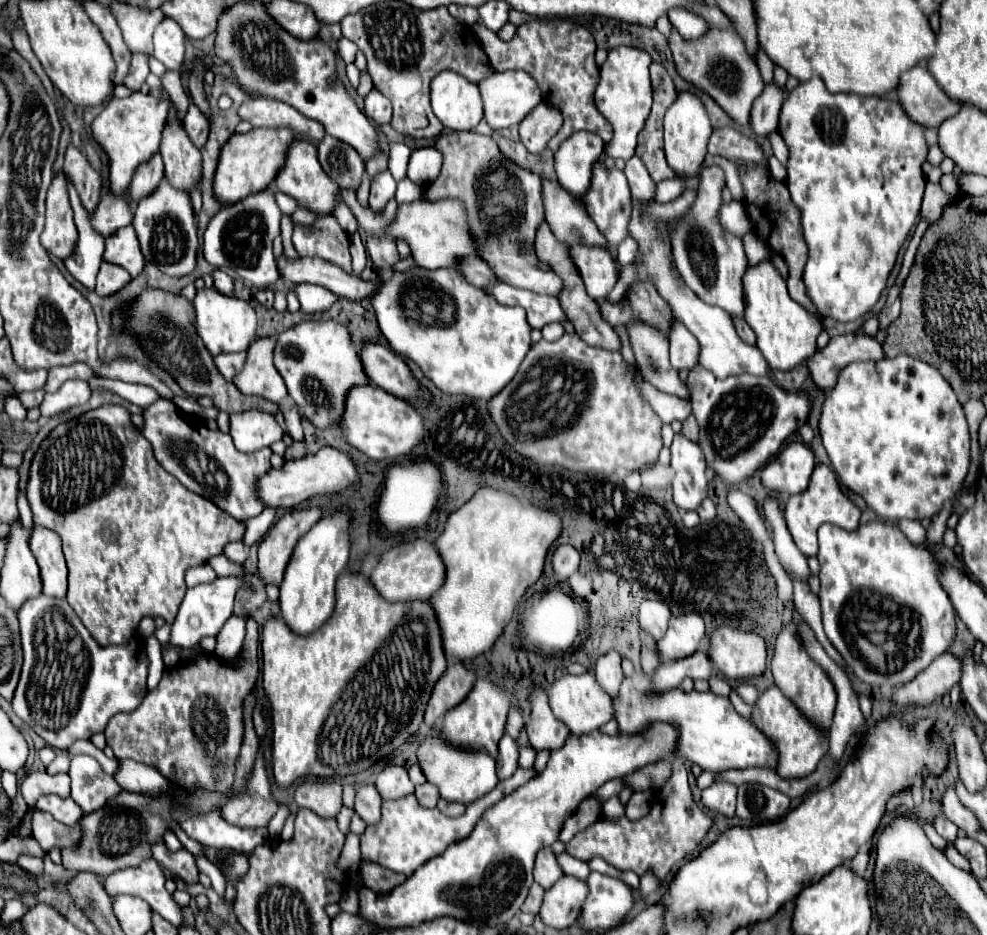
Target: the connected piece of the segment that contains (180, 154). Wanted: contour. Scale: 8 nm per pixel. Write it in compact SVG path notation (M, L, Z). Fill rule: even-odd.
M170 106L168 120L162 132L160 152L166 166L166 178L176 188L186 188L188 192L200 180L202 156L200 150L192 144L186 130L182 128L180 118L176 116L176 106Z

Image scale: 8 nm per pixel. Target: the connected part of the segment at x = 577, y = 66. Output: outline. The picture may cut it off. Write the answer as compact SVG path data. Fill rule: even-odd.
M550 18L546 22L532 20L532 22L524 22L522 26L518 26L516 36L510 42L500 40L484 24L474 24L474 32L498 72L500 70L524 70L534 80L538 80L538 86L542 88L542 96L546 98L546 102L554 104L562 112L564 124L560 132L548 142L548 150L552 154L560 148L560 144L570 134L578 130L594 132L606 142L612 138L612 128L608 126L606 118L598 112L594 104L594 90L600 80L600 68L594 60L594 54L596 54L594 36L586 26L574 24L566 18ZM518 34L524 34L524 36L518 36ZM536 42L544 42L544 46L536 46Z

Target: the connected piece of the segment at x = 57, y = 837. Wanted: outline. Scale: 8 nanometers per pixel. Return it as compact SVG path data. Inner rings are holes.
M36 806L28 808L32 818L32 836L40 842L40 846L48 852L52 846L74 846L80 836L80 826L66 826L56 822L50 814L36 810Z

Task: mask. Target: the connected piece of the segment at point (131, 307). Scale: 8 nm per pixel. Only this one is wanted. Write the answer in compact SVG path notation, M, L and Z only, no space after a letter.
M144 288L134 300L116 306L116 310L112 312L112 328L130 332L136 338L136 342L142 346L142 350L150 358L154 358L154 362L162 370L166 370L188 396L192 398L208 396L212 398L216 408L228 414L238 414L248 410L262 410L262 412L276 414L278 404L264 400L260 396L242 394L232 382L228 382L218 372L214 364L214 356L206 350L202 338L198 336L194 320L196 320L194 304L186 300L182 294L174 294L162 288Z

